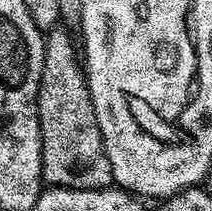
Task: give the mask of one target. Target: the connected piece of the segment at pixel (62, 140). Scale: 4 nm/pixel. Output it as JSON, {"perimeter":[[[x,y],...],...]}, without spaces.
{"perimeter":[[[60,25],[54,27],[45,35],[45,61],[41,69],[41,81],[39,82],[39,128],[41,128],[41,169],[43,170],[44,184],[53,187],[68,187],[69,189],[81,189],[82,191],[100,191],[103,187],[112,186],[111,166],[109,165],[109,157],[105,153],[105,145],[101,137],[101,129],[97,125],[97,113],[93,109],[93,101],[89,93],[89,85],[87,84],[87,76],[85,74],[84,64],[81,62],[81,51],[77,46],[77,39],[70,35],[66,26]]]}

